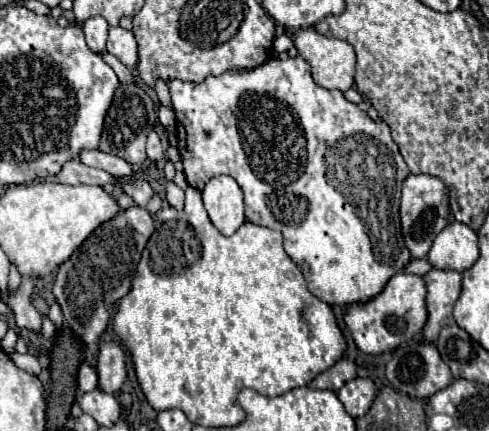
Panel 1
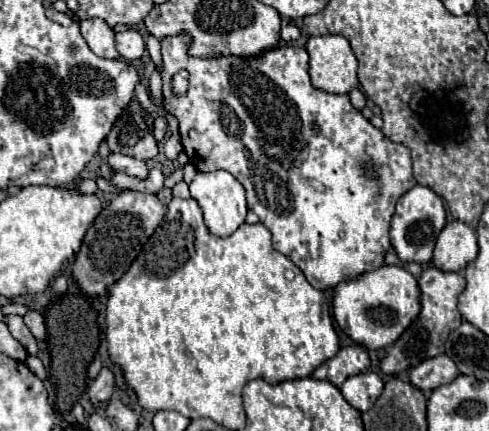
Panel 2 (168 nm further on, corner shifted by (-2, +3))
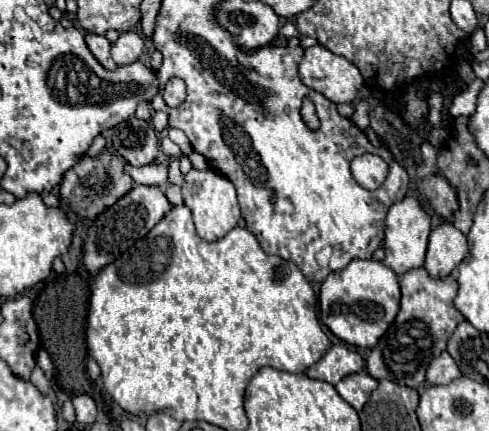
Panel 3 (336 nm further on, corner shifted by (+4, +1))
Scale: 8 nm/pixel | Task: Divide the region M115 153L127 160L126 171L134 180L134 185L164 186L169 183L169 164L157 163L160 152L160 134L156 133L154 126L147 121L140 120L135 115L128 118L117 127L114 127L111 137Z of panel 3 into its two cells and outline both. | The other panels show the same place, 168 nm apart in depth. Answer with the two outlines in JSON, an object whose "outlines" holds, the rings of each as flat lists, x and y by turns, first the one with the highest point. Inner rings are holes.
{"outlines":[[[135,115,114,127,111,140,115,153,123,156,130,166,148,166,156,162,160,152,160,134,152,124]],[[151,163,148,166,125,166,126,171,134,180,134,185,145,186,164,186,169,183,169,164,168,163]]]}

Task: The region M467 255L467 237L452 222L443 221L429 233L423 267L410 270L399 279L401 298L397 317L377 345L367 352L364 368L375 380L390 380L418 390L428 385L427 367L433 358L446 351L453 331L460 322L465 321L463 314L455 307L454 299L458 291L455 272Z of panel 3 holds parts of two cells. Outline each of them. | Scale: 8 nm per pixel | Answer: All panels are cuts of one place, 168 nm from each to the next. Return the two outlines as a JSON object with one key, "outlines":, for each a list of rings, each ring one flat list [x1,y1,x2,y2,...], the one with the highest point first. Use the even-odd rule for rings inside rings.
{"outlines":[[[443,221,437,228,429,233,427,251,423,267,431,278,445,278,446,276,455,274,458,264,469,255,469,243,466,235,458,228,453,226,450,221]],[[420,267,402,274,399,286,399,313,377,345,368,350,364,368,375,380,390,380,401,386,421,390,428,385,427,367,433,358,446,351,453,331,460,322,465,321,463,314,454,305,458,282,455,274,441,279,431,278,425,268]]]}

